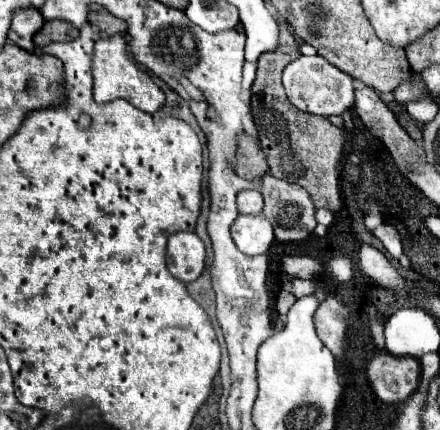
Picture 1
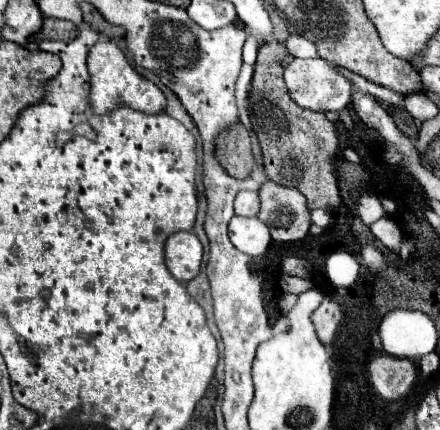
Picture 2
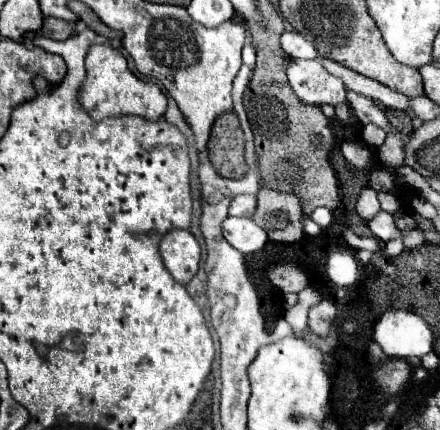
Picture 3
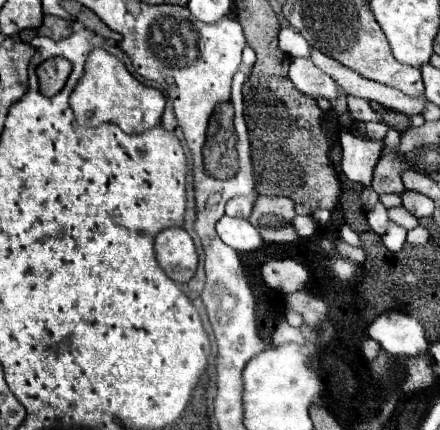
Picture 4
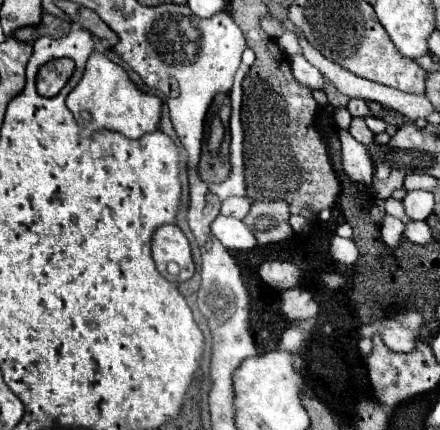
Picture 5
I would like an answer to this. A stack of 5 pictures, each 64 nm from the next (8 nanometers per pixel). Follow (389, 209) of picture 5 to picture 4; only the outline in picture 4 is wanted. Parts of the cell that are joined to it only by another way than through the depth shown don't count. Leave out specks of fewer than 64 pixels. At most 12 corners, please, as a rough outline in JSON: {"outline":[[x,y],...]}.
{"outline":[[390,208],[388,216],[398,226],[412,230],[418,218],[406,208]]}

